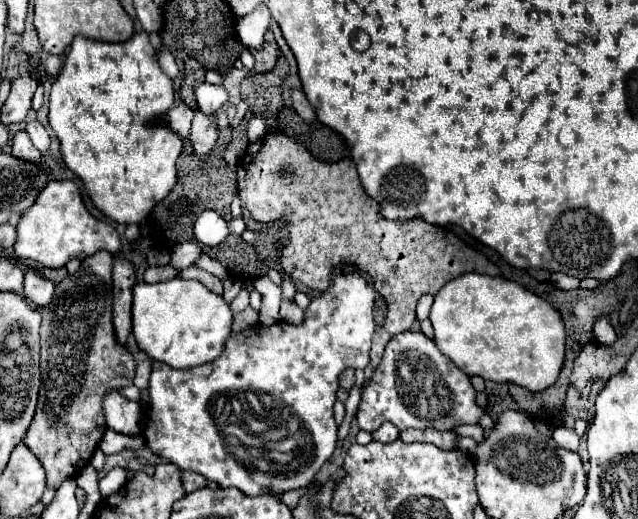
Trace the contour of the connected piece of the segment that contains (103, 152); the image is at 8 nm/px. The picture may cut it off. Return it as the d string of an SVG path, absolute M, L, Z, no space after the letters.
M134 33L134 37L130 41L126 41L126 43L104 43L104 41L84 39L84 37L76 37L72 41L70 51L66 53L66 59L64 59L64 67L62 67L62 71L56 77L56 83L52 85L50 115L48 115L48 119L50 119L52 131L56 133L56 137L60 141L60 153L62 153L62 159L64 159L66 167L70 171L74 171L84 181L84 187L86 187L86 193L92 199L92 205L98 211L102 211L108 219L112 219L116 223L124 223L124 225L128 225L128 223L140 223L140 221L144 221L150 215L152 207L156 203L160 203L170 193L170 189L174 187L174 183L176 183L176 159L182 153L182 139L178 137L178 133L174 133L166 125L166 113L170 111L172 103L174 103L172 79L158 67L156 51L150 45L150 39L148 39L146 33Z

